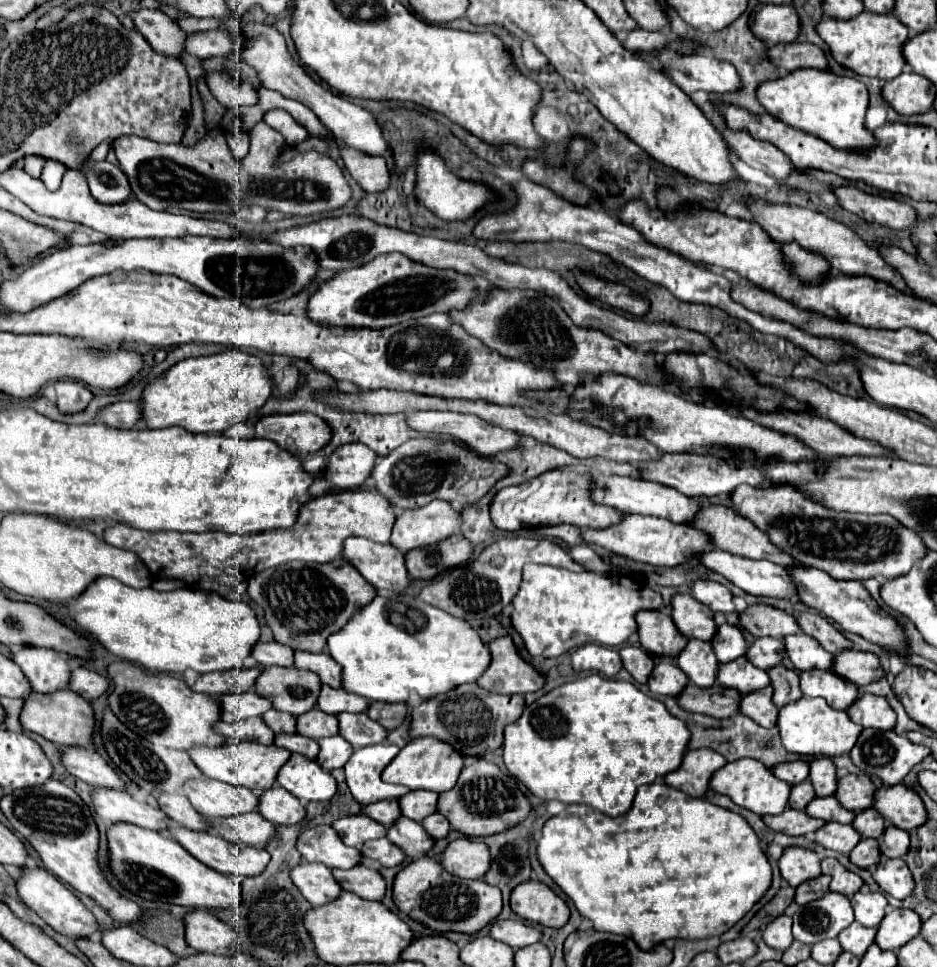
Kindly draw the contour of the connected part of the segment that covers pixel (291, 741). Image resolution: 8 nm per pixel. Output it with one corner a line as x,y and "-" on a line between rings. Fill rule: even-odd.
276,734
274,744
280,746
280,748
286,748
286,750
290,750
290,752
302,754
302,756
306,756
306,758
316,758
318,752
320,752
318,742
314,742
312,738
300,736
300,734

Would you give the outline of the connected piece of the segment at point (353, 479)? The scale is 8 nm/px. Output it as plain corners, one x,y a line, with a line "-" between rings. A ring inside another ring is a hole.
344,444
340,446
328,462
324,478
334,482
340,490
360,488
372,474
378,454
364,444

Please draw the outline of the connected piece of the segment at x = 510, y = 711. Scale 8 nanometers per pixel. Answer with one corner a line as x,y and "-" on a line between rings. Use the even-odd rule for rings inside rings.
462,684
450,694
440,694
438,698
430,698
430,702
422,702
412,710
410,734
418,736
434,736
444,742
450,742
464,756
484,756
490,750
496,750
504,742
504,726
516,722
522,716
524,698
522,696
500,696
492,694
478,684

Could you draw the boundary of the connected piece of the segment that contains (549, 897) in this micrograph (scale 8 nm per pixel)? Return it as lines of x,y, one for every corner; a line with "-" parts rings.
542,882
518,884
512,890
510,906
518,916
542,926
560,928
570,918
566,902

